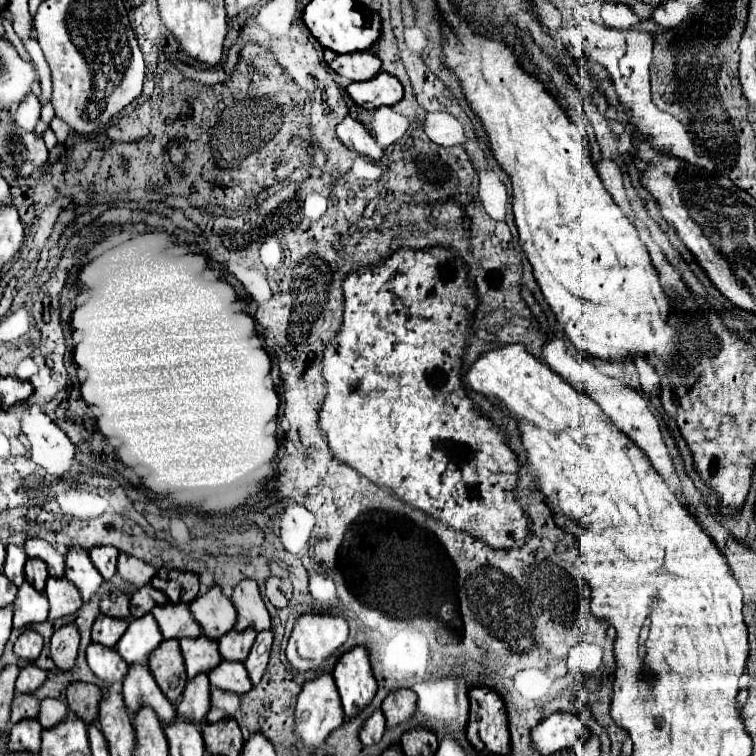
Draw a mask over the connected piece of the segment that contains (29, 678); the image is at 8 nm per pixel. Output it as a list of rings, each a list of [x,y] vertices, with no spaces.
[[[26,666],[20,670],[20,676],[16,680],[16,692],[18,694],[32,694],[42,686],[46,680],[46,672],[36,668],[36,666]]]

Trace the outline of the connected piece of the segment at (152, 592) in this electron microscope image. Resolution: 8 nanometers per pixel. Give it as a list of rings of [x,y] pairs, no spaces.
[[[150,584],[138,588],[138,592],[132,594],[132,600],[130,600],[130,616],[132,618],[142,618],[144,614],[148,614],[154,606],[164,606],[168,604],[168,598],[158,592],[156,588],[152,588]]]

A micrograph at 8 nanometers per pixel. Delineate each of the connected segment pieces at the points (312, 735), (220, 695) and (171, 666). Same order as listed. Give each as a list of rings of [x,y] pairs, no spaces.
[[[322,674],[312,682],[306,682],[298,702],[296,702],[296,712],[294,712],[294,732],[296,736],[306,744],[306,748],[310,752],[314,752],[316,748],[320,748],[328,736],[332,734],[332,730],[336,730],[342,724],[342,704],[340,704],[340,696],[334,684],[334,678],[330,674]]]
[[[214,688],[210,698],[212,698],[210,700],[210,712],[208,712],[208,718],[206,718],[210,724],[234,718],[236,712],[240,710],[240,696],[238,694]]]
[[[164,640],[160,648],[156,648],[154,654],[150,654],[148,668],[164,692],[164,696],[176,704],[178,698],[182,696],[186,688],[186,668],[184,668],[184,658],[180,652],[178,640]]]

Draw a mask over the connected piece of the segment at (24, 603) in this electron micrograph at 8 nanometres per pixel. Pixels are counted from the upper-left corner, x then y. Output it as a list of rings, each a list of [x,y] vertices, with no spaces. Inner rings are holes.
[[[28,582],[18,588],[18,596],[14,600],[14,628],[22,630],[30,624],[44,622],[48,618],[48,600],[44,594],[34,590]]]

